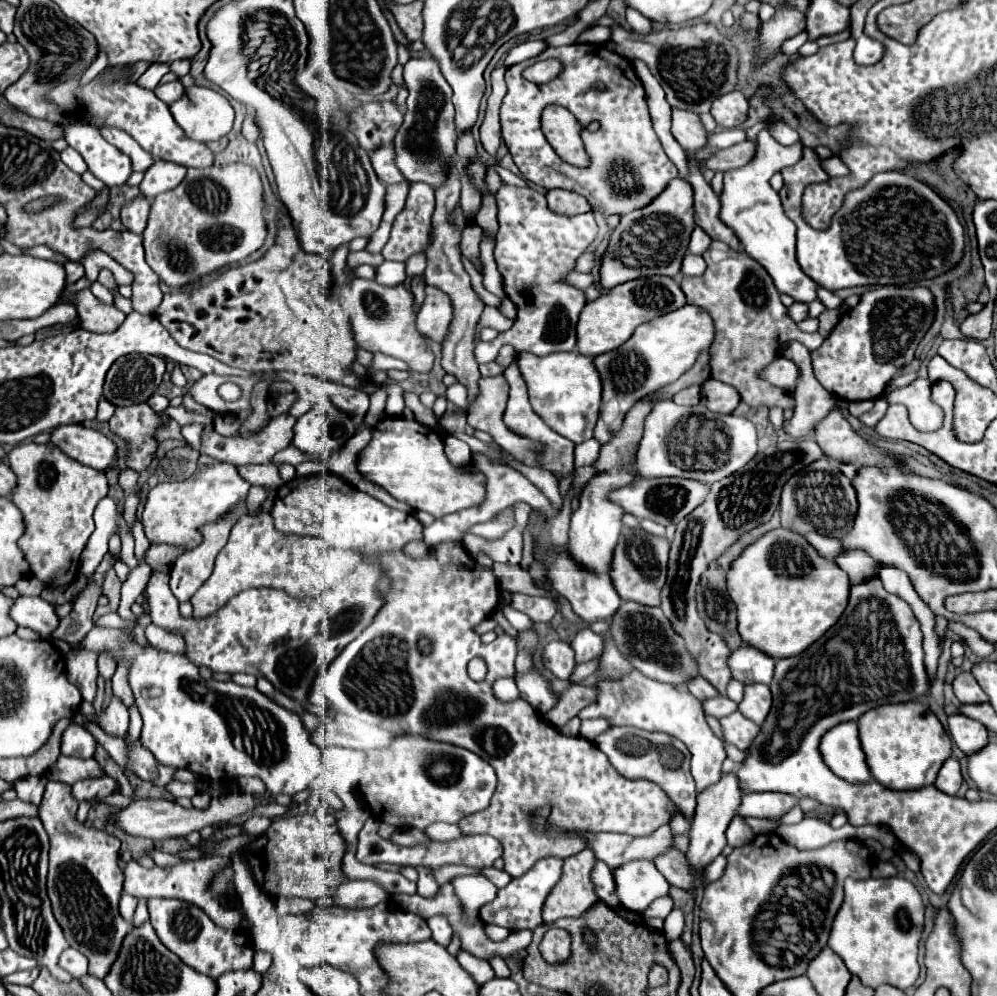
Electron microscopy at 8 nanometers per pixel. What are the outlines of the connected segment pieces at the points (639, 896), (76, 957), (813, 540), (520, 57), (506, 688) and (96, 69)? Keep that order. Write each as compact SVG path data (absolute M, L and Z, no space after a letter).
M631 860L615 868L613 882L621 906L637 914L643 914L655 898L669 892L669 882L647 860Z
M67 948L63 950L63 954L59 956L59 966L65 968L73 978L81 978L83 974L87 974L87 966L89 960L75 948Z
M807 534L805 536L807 540L809 540L809 544L823 556L823 558L827 558L827 560L833 560L841 550L843 550L843 546L841 546L841 540L837 540L837 538L829 538L829 536L819 536L819 534Z
M543 40L523 42L523 44L519 44L519 46L515 46L515 48L509 50L509 54L507 54L507 58L505 58L505 66L509 68L509 66L513 66L513 64L519 64L519 62L527 60L527 58L533 58L533 56L537 56L539 52L543 52L545 48L547 48L547 46L545 46Z
M499 678L499 680L495 680L493 692L503 702L519 698L519 690L517 690L517 684L515 684L515 678Z
M100 48L97 58L94 60L93 64L91 64L91 66L86 70L86 72L82 76L80 80L80 86L85 86L86 84L88 84L108 65L109 64L106 52Z

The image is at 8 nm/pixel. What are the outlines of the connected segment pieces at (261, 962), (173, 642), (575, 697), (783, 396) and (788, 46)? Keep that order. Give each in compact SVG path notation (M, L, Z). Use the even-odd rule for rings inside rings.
M255 950L255 960L253 960L253 966L257 972L265 974L267 968L271 966L271 954L269 952L261 952L261 950Z
M151 624L151 626L147 626L147 630L145 630L145 636L147 636L147 640L153 644L153 648L161 648L161 650L165 650L165 652L173 652L173 654L185 654L185 640L183 640L183 636L181 634L175 634L175 632L171 632L171 630L167 630L167 628L161 628L161 626L155 626L155 624Z
M571 684L559 698L557 706L551 708L551 712L547 712L547 722L555 728L565 726L567 720L571 720L573 716L577 716L577 712L589 704L593 704L597 700L599 690L595 686L581 686L581 684Z
M713 240L707 252L703 254L707 264L707 270L703 276L683 276L681 280L681 288L687 296L687 304L705 308L713 322L715 322L715 340L711 344L711 378L725 382L729 386L733 386L739 396L749 404L749 406L781 406L785 408L793 408L793 396L787 394L781 388L771 386L769 382L759 378L761 368L765 368L781 350L781 346L787 340L795 340L795 332L801 332L797 328L797 324L789 318L787 308L781 304L779 300L779 292L771 280L771 276L767 274L767 270L753 258L749 258L747 252L743 250L733 250L727 244Z
M804 30L801 34L785 41L781 47L781 51L788 56L798 53L798 49L808 40L808 34Z

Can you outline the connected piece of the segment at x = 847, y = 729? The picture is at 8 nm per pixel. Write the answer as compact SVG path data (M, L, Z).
M851 720L833 726L821 738L819 750L831 772L849 784L867 784L871 780L871 772L867 768L857 734L857 722Z

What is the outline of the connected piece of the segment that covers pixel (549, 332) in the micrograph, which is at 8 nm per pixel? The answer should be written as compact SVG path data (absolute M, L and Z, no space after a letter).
M503 184L503 188L497 192L497 206L499 206L499 230L497 230L497 246L495 246L495 262L503 276L503 288L509 300L517 306L517 318L513 328L507 332L501 332L493 342L479 342L475 348L475 360L477 364L485 364L495 360L495 354L503 344L511 344L517 352L533 352L537 356L545 356L551 352L561 350L573 350L575 348L575 326L577 318L587 304L587 296L583 290L571 286L565 282L567 274L575 270L577 258L591 246L591 242L597 236L597 224L593 218L593 212L575 214L575 216L563 216L549 210L547 200L543 194L531 190L531 188L517 188Z

